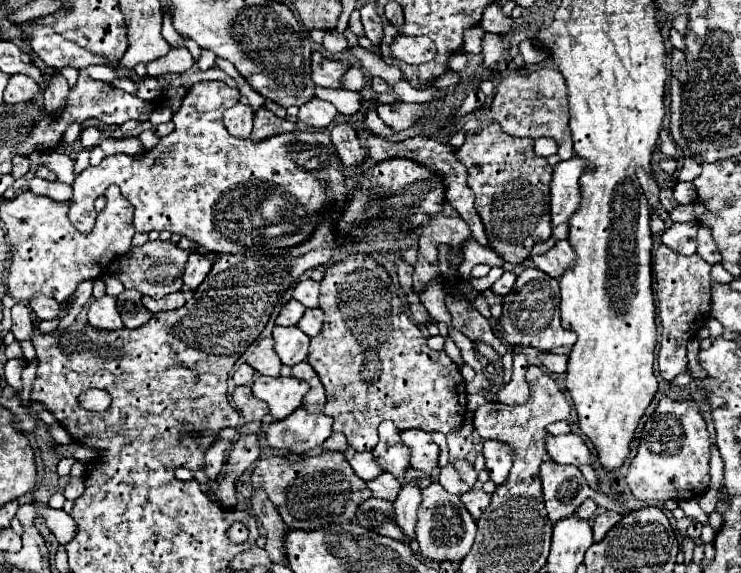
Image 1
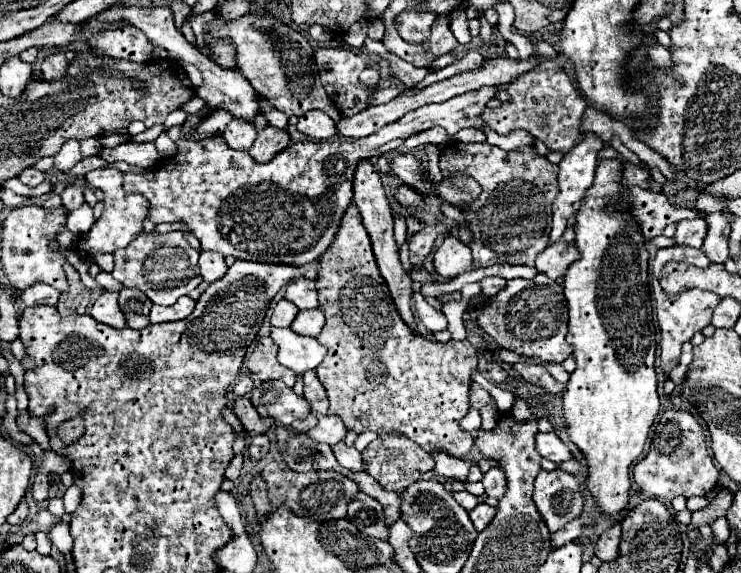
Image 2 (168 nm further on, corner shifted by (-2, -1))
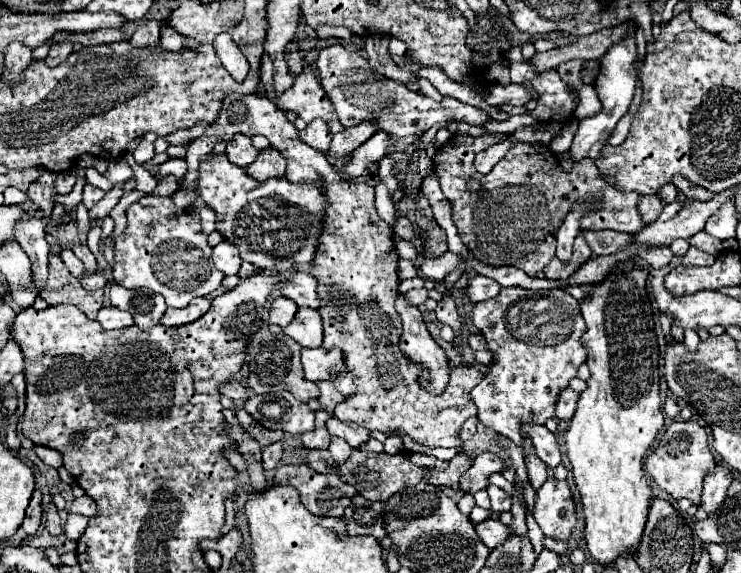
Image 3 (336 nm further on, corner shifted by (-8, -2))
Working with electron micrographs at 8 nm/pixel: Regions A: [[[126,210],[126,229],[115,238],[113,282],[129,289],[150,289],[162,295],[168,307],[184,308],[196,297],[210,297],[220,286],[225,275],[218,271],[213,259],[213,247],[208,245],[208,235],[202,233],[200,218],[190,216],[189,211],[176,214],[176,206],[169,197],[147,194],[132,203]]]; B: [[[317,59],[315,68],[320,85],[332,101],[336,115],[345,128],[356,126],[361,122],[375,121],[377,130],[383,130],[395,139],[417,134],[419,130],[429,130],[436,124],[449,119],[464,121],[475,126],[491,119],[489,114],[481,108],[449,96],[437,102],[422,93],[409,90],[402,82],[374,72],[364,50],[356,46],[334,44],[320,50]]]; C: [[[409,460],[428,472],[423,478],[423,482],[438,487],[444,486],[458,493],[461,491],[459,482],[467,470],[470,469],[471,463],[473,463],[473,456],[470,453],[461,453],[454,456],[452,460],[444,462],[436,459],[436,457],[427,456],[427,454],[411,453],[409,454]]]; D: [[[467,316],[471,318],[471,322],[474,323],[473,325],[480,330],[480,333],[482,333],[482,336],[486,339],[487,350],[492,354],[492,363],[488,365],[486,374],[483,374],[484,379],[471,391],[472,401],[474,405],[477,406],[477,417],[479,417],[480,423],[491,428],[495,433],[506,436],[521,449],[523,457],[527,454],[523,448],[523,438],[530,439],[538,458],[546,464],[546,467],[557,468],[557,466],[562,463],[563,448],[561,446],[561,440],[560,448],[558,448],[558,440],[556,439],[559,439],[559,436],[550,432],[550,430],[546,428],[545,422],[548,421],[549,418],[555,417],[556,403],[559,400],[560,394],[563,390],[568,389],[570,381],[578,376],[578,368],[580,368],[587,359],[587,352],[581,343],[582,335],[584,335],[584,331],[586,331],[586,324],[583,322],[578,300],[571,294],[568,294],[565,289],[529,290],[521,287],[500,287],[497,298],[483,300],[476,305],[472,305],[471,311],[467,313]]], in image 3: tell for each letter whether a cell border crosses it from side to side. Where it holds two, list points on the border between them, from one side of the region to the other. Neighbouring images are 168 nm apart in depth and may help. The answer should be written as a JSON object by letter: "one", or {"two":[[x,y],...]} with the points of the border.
{"A":"one","B":"one","C":"one","D":{"two":[[544,425],[525,422],[519,429],[519,433],[523,437]]}}

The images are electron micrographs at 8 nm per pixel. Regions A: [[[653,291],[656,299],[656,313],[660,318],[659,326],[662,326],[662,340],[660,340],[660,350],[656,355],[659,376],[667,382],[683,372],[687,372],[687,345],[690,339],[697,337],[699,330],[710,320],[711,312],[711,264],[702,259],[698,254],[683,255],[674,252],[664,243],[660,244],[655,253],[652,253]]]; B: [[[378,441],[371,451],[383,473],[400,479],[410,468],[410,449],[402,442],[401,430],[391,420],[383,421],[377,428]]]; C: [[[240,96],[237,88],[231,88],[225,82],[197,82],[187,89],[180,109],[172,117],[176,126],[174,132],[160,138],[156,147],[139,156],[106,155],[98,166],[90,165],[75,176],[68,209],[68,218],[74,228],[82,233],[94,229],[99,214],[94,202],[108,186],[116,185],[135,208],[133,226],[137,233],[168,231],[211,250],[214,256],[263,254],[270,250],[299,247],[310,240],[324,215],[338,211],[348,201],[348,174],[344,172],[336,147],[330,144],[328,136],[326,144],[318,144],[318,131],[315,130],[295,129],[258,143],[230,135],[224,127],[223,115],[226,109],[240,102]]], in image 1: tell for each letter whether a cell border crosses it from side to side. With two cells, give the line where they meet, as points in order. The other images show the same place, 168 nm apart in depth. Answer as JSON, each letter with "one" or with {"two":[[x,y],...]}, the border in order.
{"A":"one","B":"one","C":"one"}

